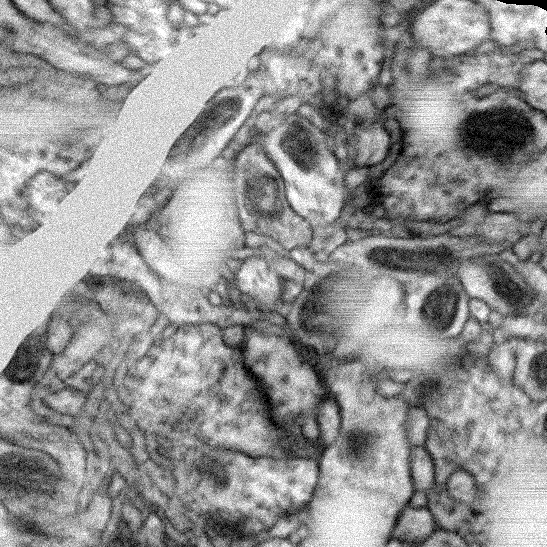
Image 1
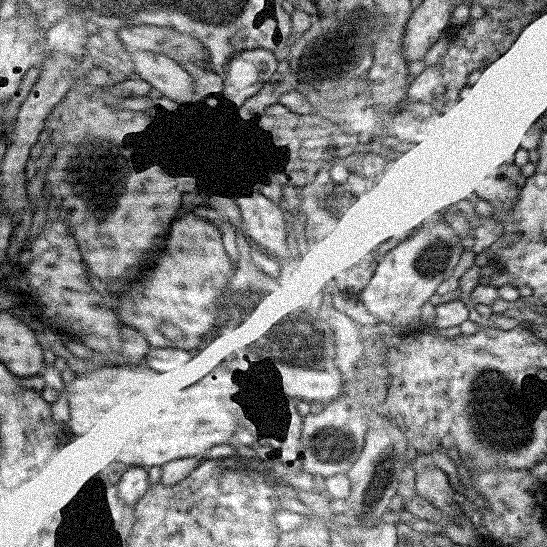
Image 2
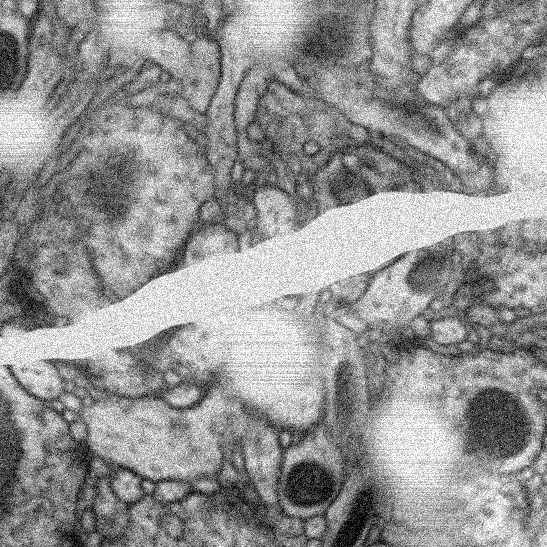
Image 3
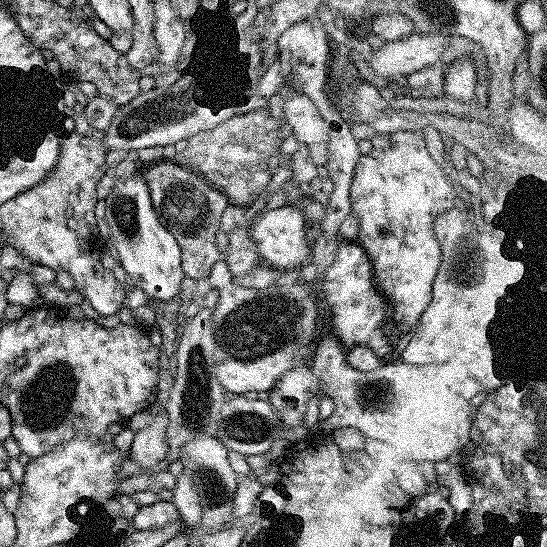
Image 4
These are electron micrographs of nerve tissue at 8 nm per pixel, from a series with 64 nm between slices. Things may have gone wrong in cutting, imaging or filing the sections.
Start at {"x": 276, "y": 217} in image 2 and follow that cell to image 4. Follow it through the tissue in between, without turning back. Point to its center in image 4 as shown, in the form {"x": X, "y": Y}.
{"x": 282, "y": 234}

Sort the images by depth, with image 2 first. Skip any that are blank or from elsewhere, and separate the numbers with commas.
2, 3, 1, 4

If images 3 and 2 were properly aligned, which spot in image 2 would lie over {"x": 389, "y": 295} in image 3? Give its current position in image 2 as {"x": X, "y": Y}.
{"x": 394, "y": 283}

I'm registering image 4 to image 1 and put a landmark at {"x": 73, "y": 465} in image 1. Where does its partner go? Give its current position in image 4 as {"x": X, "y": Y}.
{"x": 524, "y": 124}

